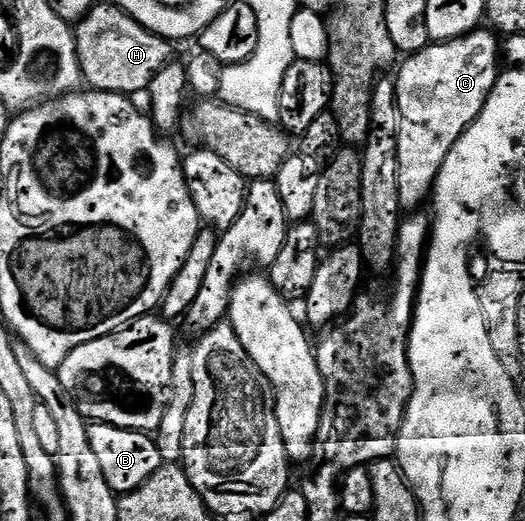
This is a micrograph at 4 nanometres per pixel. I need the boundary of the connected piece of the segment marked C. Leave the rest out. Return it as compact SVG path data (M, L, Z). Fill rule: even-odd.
M476 30L465 34L461 38L456 40L444 40L442 42L432 42L427 45L425 50L415 52L409 57L406 57L398 65L399 76L394 77L395 85L397 86L397 110L401 110L401 138L397 138L397 166L399 167L399 173L397 174L397 186L399 187L399 193L401 194L401 206L404 210L419 210L423 203L428 203L429 197L432 195L435 187L435 179L439 177L439 171L441 166L445 162L445 158L449 158L449 150L453 150L453 146L461 138L461 134L465 134L465 130L471 125L476 118L481 114L481 110L485 106L485 102L489 98L489 94L493 90L493 86L499 81L501 75L501 40L494 31L488 30Z

